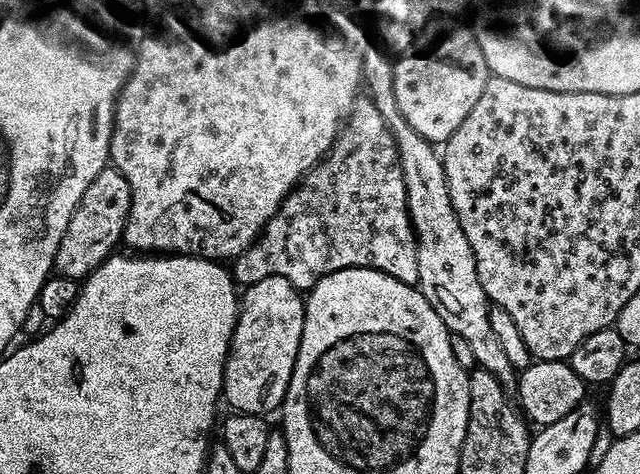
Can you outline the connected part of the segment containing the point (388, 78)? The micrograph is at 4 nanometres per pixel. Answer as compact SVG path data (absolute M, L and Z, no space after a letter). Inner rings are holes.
M369 46L363 53L361 82L364 94L375 105L375 109L379 109L383 121L387 121L387 129L391 129L397 146L397 156L401 162L403 181L407 189L407 209L413 222L413 231L417 235L419 289L423 297L427 297L431 309L439 313L449 334L467 340L477 367L494 375L506 392L516 392L519 371L511 365L506 351L503 350L503 341L499 341L499 336L491 325L491 304L485 296L483 285L479 285L475 253L451 205L451 193L447 189L447 173L442 156L438 148L419 133L415 133L415 129L407 125L407 117L399 113L399 101L395 101L393 65L394 60L380 46Z

